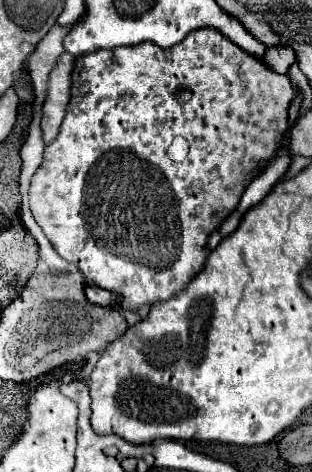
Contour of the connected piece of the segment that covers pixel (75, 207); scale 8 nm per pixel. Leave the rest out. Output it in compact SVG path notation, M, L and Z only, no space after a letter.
M212 27L188 33L188 37L184 37L180 45L166 51L154 43L140 43L136 47L116 47L110 51L100 49L80 57L76 63L78 65L74 69L76 79L72 85L72 101L62 121L60 135L52 145L44 149L44 161L32 177L30 209L36 223L42 227L44 235L60 253L60 257L64 257L68 263L74 263L90 285L116 293L120 297L120 311L138 313L144 305L172 299L174 295L184 291L192 283L192 279L204 269L204 263L208 259L206 245L210 235L238 207L244 187L252 177L252 171L262 165L262 161L274 155L276 147L280 145L280 139L288 131L288 107L294 97L294 87L288 75L272 71L262 59L256 59L250 53L242 51L238 45L228 41L218 29Z

